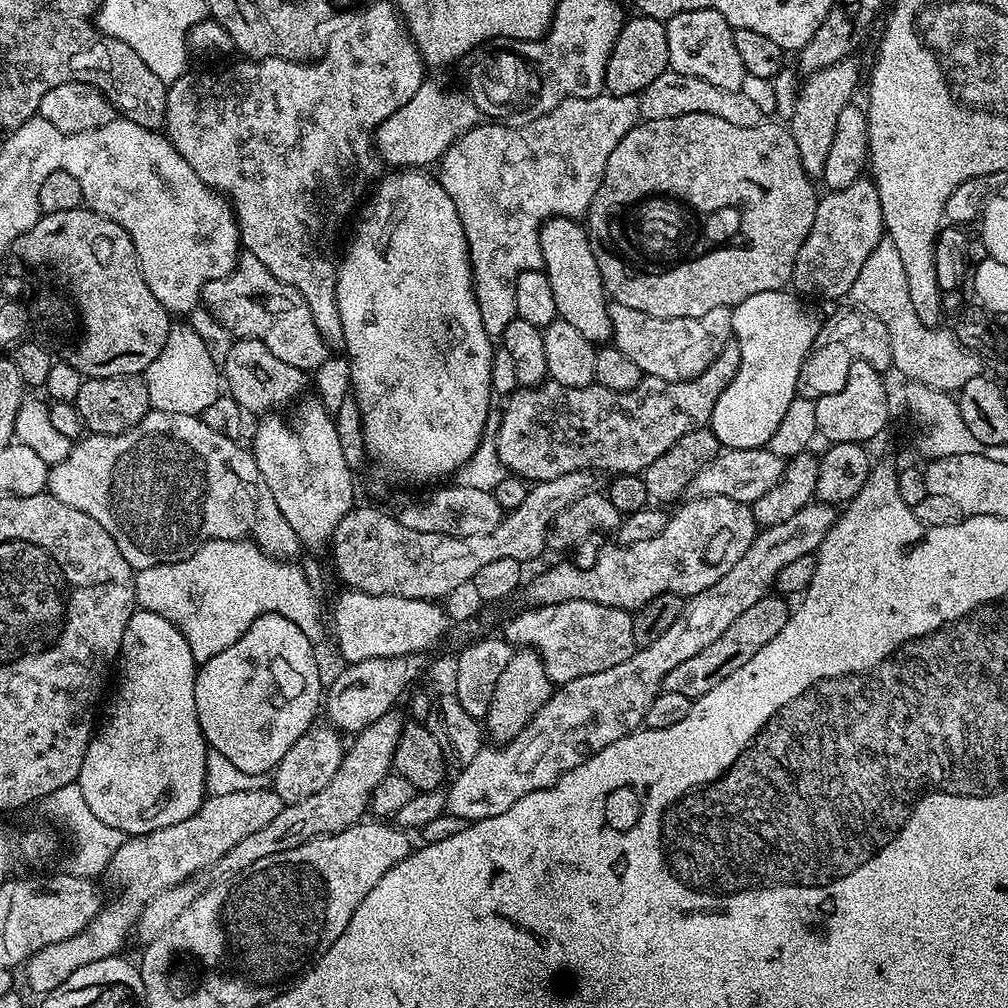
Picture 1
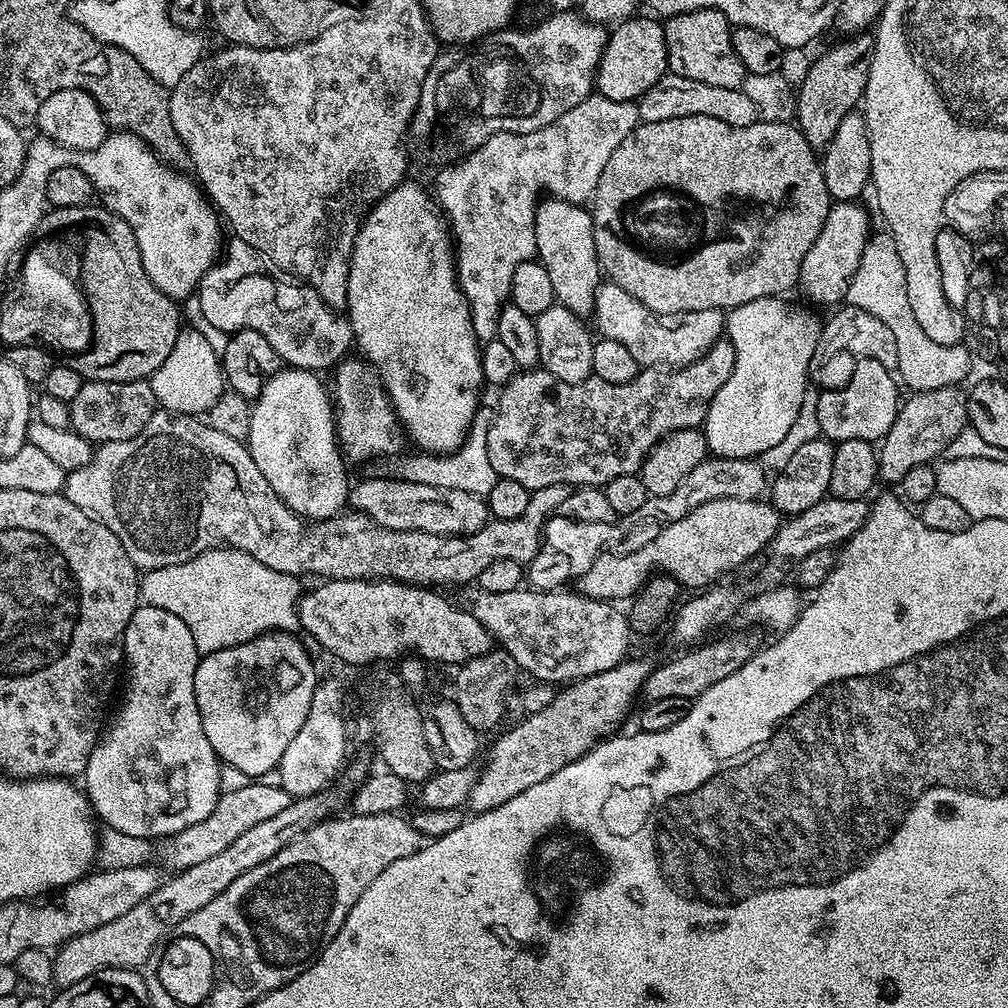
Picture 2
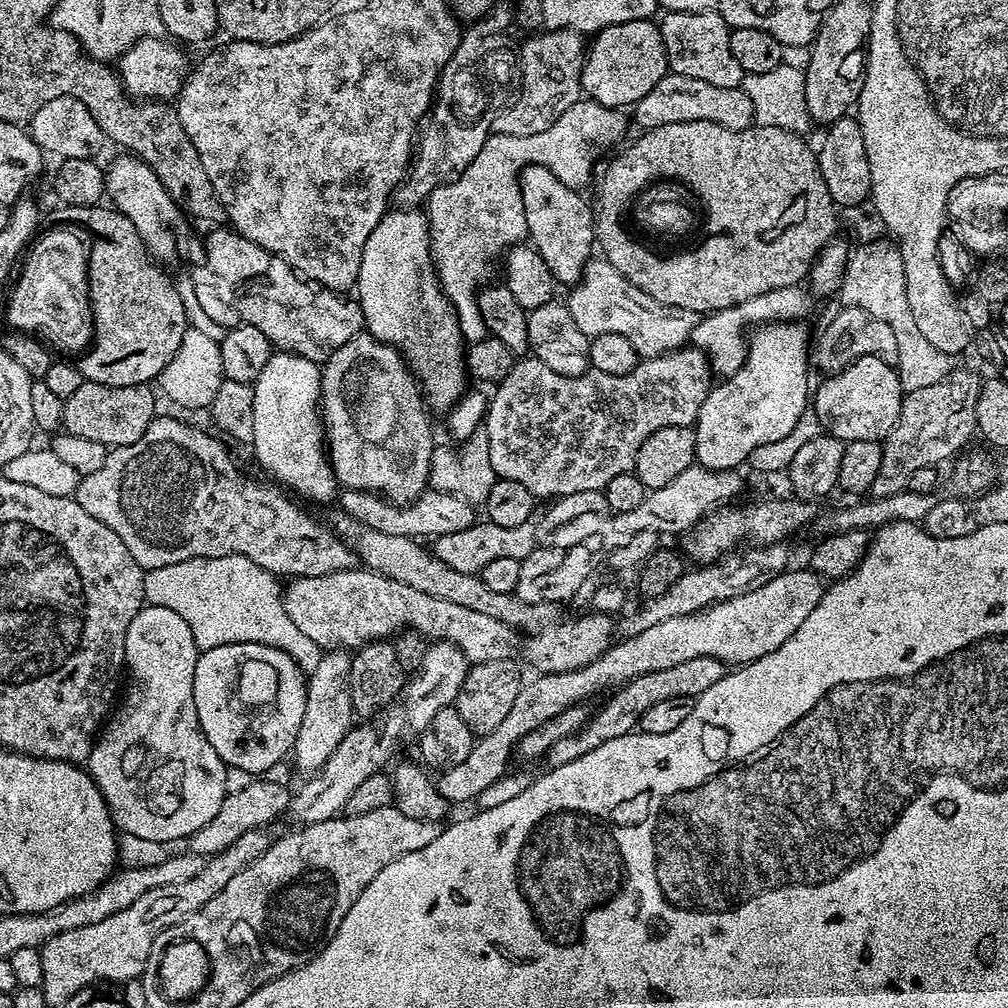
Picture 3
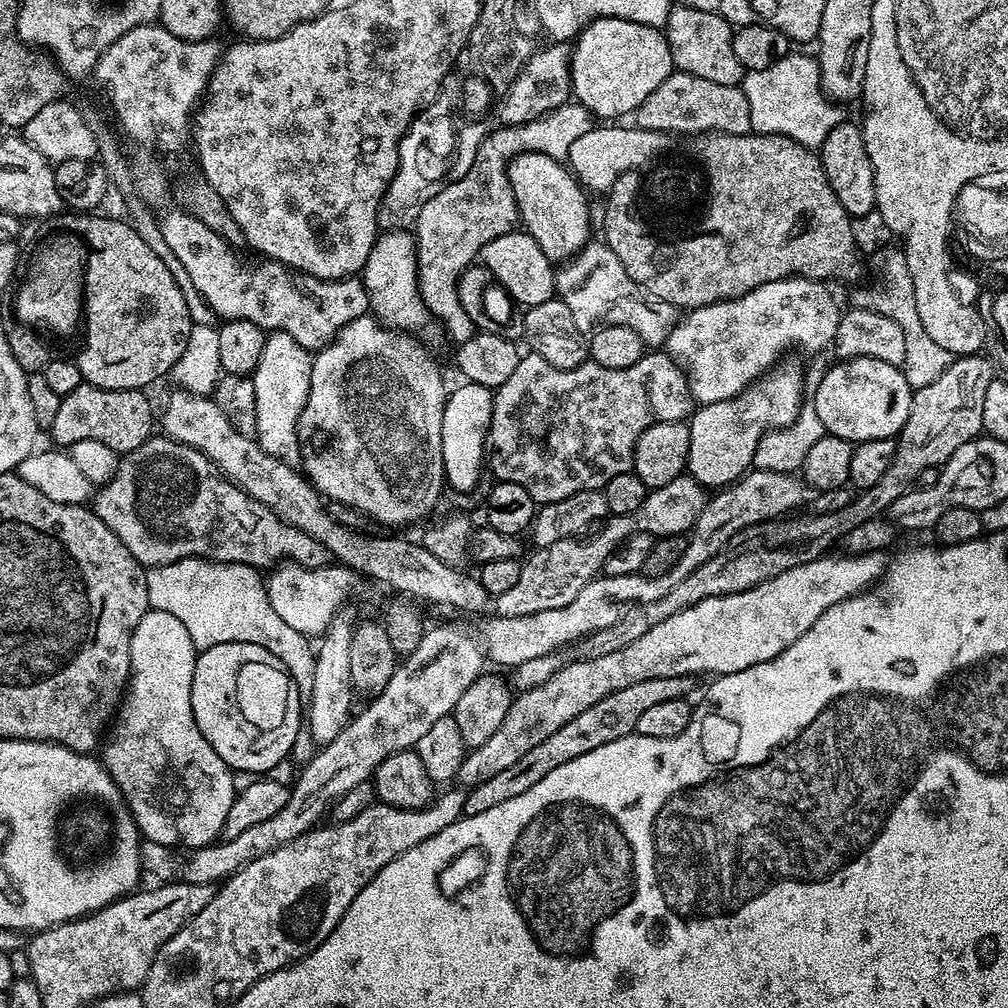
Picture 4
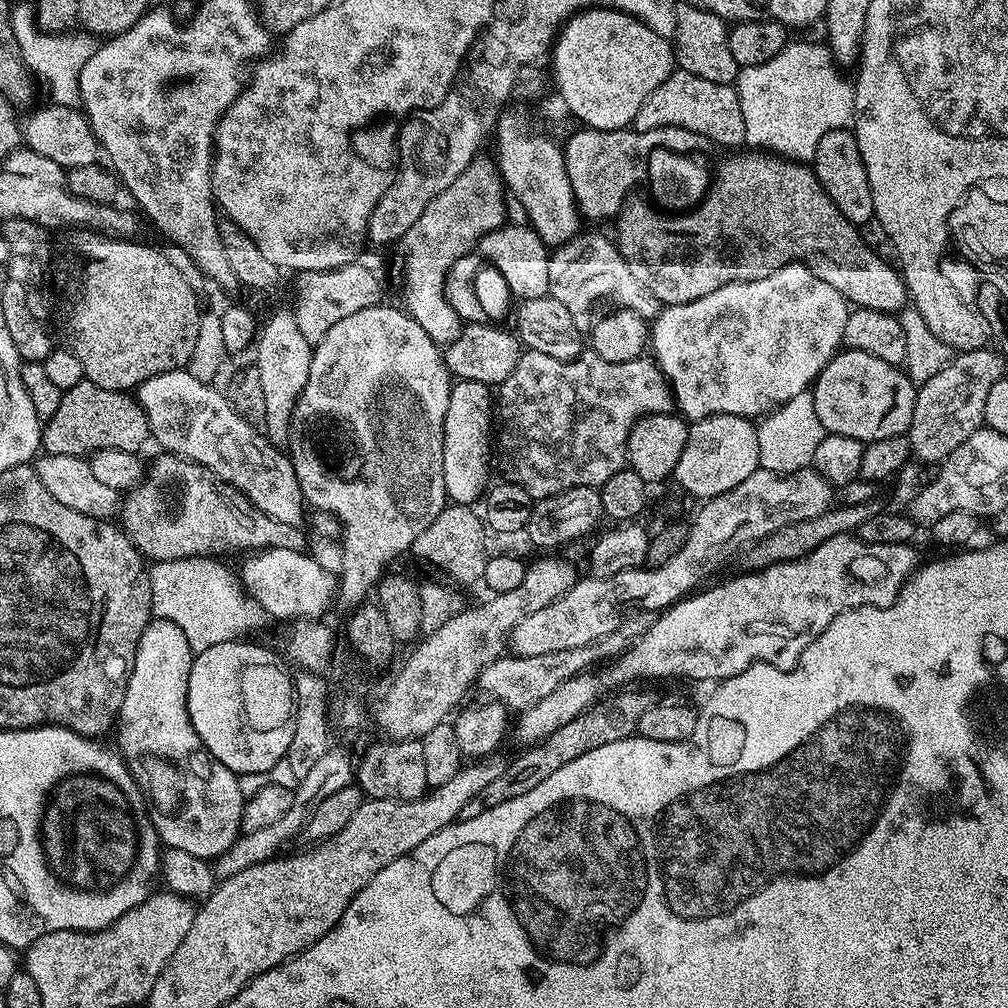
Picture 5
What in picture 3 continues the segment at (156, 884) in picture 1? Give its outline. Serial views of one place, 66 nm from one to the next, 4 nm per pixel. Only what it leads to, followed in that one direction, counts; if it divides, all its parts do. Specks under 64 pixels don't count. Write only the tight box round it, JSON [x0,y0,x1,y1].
[191,778,290,858]

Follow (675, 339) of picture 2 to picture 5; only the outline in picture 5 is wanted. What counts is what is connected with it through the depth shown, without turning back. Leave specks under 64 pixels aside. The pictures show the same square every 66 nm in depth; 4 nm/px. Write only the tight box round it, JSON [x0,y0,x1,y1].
[548,231,662,330]

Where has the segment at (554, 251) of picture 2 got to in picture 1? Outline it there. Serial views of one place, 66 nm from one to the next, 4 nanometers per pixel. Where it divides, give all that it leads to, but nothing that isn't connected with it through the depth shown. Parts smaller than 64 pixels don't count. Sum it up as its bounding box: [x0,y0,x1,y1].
[540,216,611,346]

